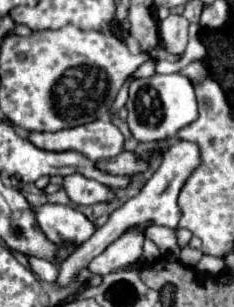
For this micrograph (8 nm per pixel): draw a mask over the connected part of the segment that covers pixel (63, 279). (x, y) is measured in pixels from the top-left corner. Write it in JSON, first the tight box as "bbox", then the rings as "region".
{"bbox":[59,140,201,284],"region":[[[179,140],[177,144],[173,144],[169,148],[169,152],[165,154],[159,170],[153,174],[153,178],[141,188],[141,192],[137,196],[133,196],[131,200],[127,200],[123,206],[119,206],[107,220],[107,224],[103,228],[99,228],[87,242],[83,242],[61,266],[59,266],[59,284],[69,284],[75,280],[75,276],[79,274],[81,268],[87,268],[87,264],[99,254],[103,252],[113,240],[117,240],[125,230],[137,226],[137,224],[157,224],[157,226],[165,226],[165,228],[177,228],[179,218],[181,218],[181,208],[177,206],[177,196],[185,184],[185,180],[191,176],[191,172],[201,164],[201,150],[197,142],[189,142],[189,140]]]}

